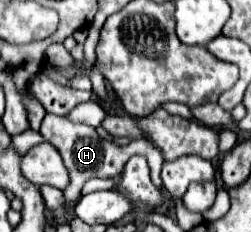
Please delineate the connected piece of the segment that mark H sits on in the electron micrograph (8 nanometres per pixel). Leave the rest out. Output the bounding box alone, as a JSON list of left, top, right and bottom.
[40,114,164,214]

